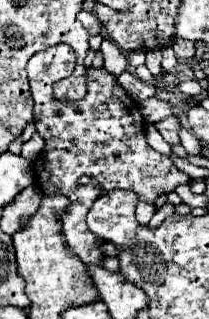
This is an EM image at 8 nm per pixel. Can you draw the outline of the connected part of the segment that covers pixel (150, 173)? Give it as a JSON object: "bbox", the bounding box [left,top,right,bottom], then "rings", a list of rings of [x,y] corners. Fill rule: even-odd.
{"bbox":[31,67,191,265],"rings":[[[87,67],[85,71],[87,71],[87,95],[81,101],[59,101],[53,97],[53,91],[43,91],[43,89],[31,91],[35,101],[35,107],[33,107],[35,127],[37,127],[37,133],[45,139],[45,149],[35,159],[35,181],[47,193],[63,193],[69,197],[71,201],[69,209],[67,213],[63,213],[63,235],[71,251],[75,251],[85,265],[99,265],[103,257],[99,249],[101,241],[95,239],[95,235],[91,235],[85,223],[87,211],[91,209],[93,201],[99,197],[99,189],[95,189],[95,185],[101,185],[107,191],[131,189],[139,195],[141,201],[155,201],[161,193],[171,193],[177,185],[189,183],[191,177],[179,171],[171,157],[153,151],[147,145],[147,139],[143,135],[143,117],[139,113],[139,105],[121,87],[121,83],[105,67],[99,67],[99,69]],[[81,175],[93,177],[95,185],[79,185],[77,181]]]}

